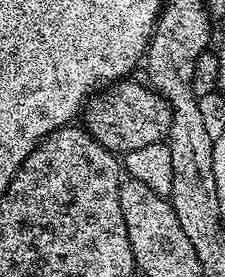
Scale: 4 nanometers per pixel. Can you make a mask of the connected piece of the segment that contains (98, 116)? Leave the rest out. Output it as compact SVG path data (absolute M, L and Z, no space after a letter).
M124 78L108 84L84 104L81 113L82 127L101 146L113 153L126 154L141 150L141 146L153 146L166 137L171 121L171 108L146 83L138 84L135 78Z

